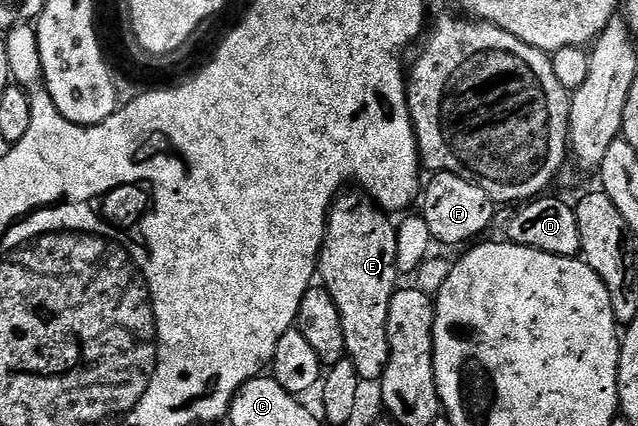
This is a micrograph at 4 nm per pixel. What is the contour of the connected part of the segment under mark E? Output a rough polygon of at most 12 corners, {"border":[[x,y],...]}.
{"border":[[339,194],[318,254],[345,358],[377,384],[399,290],[395,220]]}

